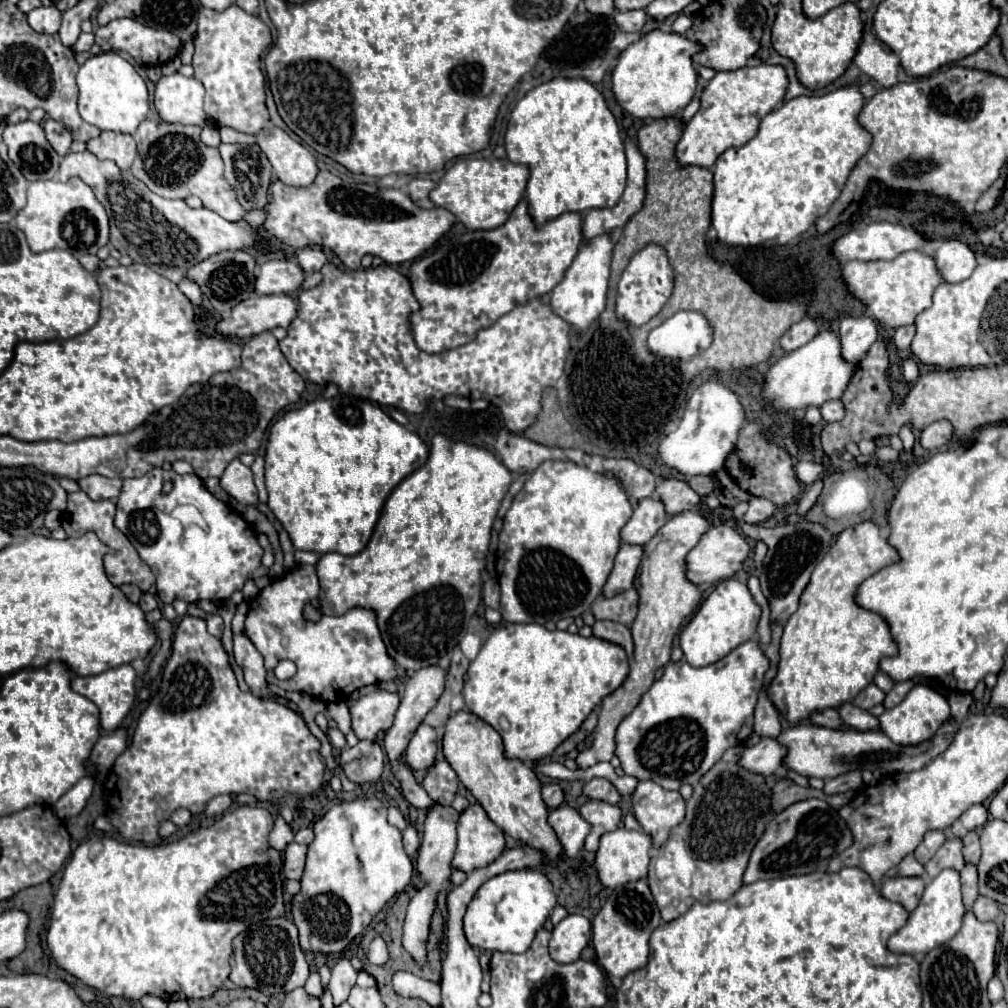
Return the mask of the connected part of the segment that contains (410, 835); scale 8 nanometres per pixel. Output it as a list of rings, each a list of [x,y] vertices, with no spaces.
[[[408,825],[406,831],[404,831],[404,849],[408,855],[416,855],[420,847],[420,837],[418,837],[418,831],[414,825]]]

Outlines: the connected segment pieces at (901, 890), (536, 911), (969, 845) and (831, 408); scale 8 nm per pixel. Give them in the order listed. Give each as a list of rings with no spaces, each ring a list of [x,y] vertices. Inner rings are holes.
[[[892,877],[884,881],[880,893],[890,901],[898,901],[908,911],[914,911],[924,893],[924,887],[926,887],[924,877]]]
[[[538,869],[506,871],[488,879],[474,895],[464,915],[464,933],[470,945],[486,951],[524,953],[536,931],[542,929],[556,905],[552,883]]]
[[[970,831],[962,839],[962,843],[964,843],[964,859],[968,863],[978,863],[980,855],[982,855],[982,851],[980,851],[980,835],[976,831]]]
[[[834,399],[834,401],[826,401],[822,407],[820,407],[820,413],[822,413],[822,419],[824,421],[840,421],[844,417],[844,405],[842,401]]]

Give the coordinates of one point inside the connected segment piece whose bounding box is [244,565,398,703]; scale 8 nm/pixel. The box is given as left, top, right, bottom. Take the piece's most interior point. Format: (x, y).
(337, 655)

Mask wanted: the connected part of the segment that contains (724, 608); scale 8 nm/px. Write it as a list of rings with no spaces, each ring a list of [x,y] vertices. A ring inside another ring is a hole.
[[[738,579],[720,581],[718,587],[700,605],[692,621],[680,633],[680,647],[684,651],[686,661],[692,667],[704,667],[726,657],[732,649],[754,637],[756,625],[760,621],[760,613],[762,613],[760,605],[752,599],[744,583],[740,583]]]

